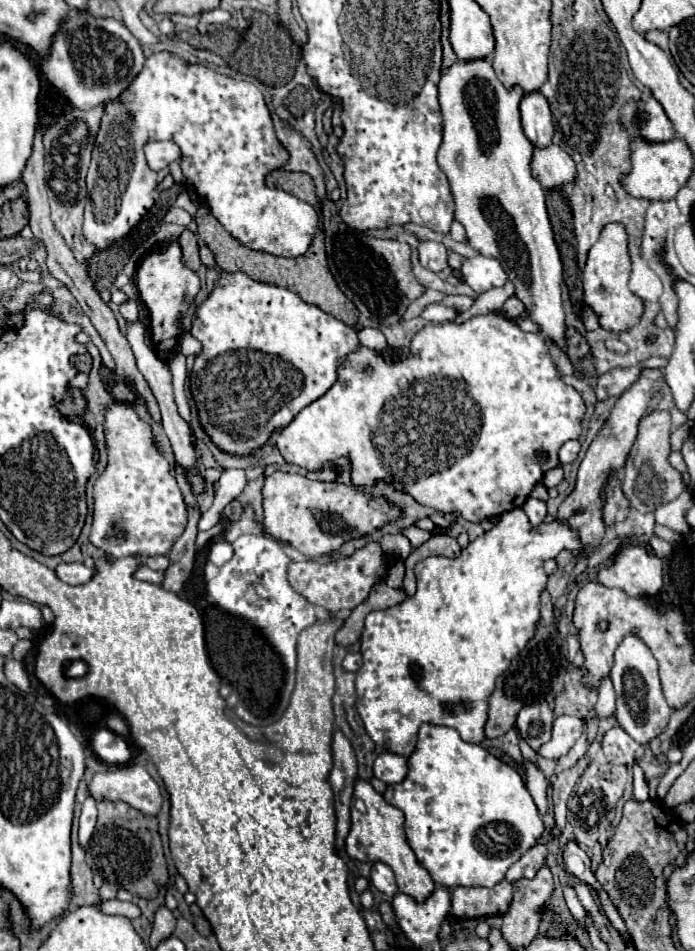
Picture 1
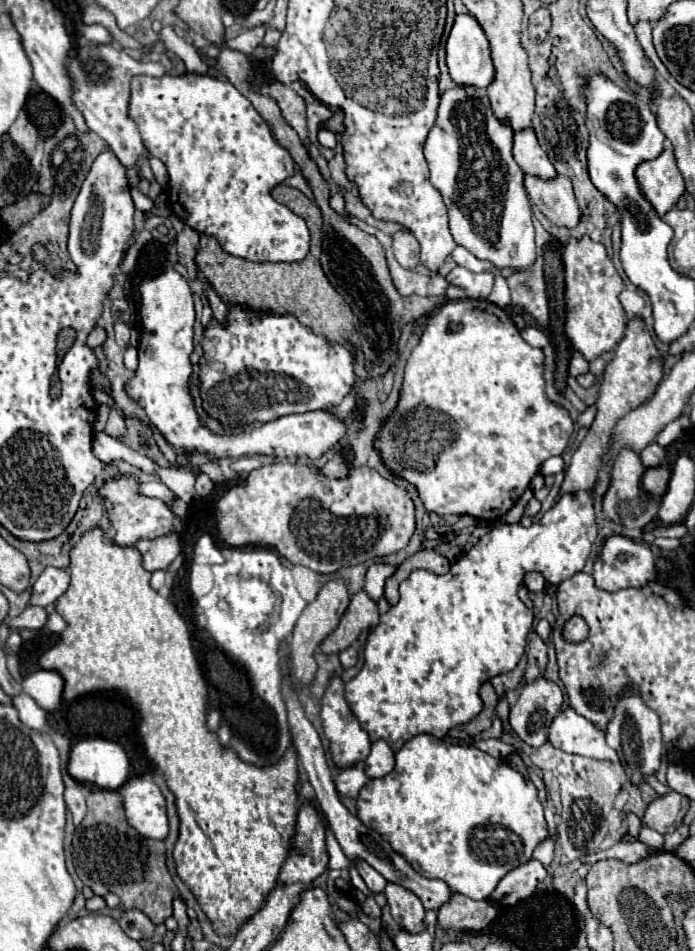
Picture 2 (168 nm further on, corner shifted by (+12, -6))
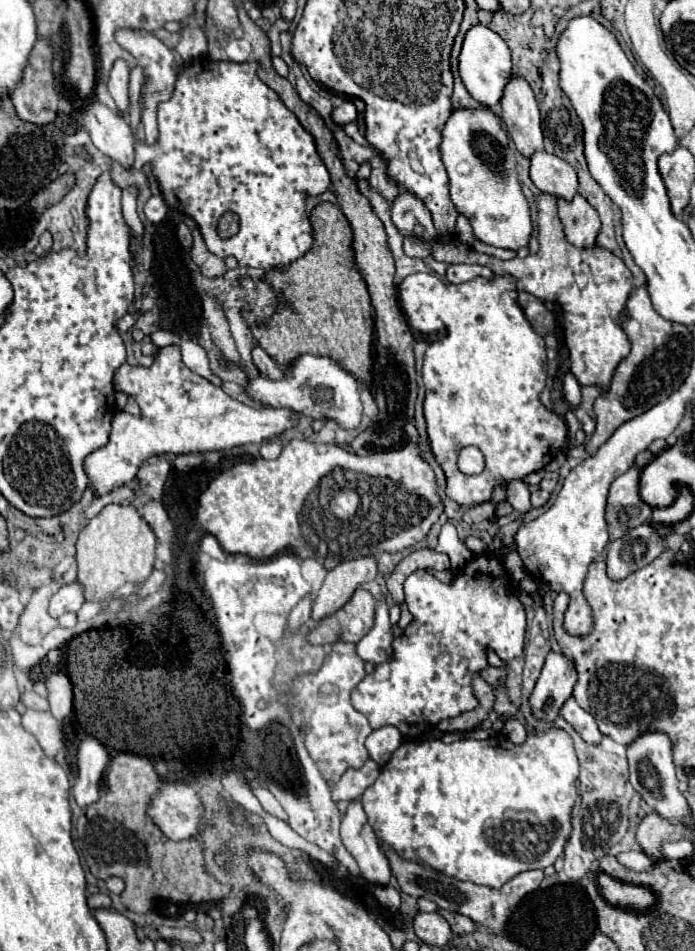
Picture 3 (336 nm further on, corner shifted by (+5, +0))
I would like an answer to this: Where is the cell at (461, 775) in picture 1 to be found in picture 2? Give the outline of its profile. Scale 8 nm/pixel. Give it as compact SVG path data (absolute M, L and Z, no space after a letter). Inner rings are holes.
M416 735L412 737L408 743L404 743L404 747L400 751L396 751L396 767L390 775L382 777L382 779L370 779L362 789L360 789L360 795L358 795L358 819L368 825L370 829L378 831L390 845L396 853L404 855L404 859L408 859L410 865L416 867L416 871L420 871L420 875L428 877L428 879L442 879L448 883L450 891L452 893L462 893L474 901L480 901L480 899L488 899L490 893L496 889L498 881L508 873L512 871L514 867L526 863L526 857L530 859L532 857L532 851L536 847L536 843L540 839L544 839L548 835L548 825L544 821L544 811L542 811L542 805L536 797L536 787L532 781L526 781L516 769L512 769L506 761L498 761L494 757L490 757L488 753L476 749L476 747L460 747L460 745L454 745L454 743L446 743L442 739L436 739L434 735Z

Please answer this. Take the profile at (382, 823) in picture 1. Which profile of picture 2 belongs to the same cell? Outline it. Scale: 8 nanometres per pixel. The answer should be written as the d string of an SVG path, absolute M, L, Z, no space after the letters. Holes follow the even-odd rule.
M388 883L384 895L388 899L390 913L398 925L408 929L410 933L420 933L424 929L424 925L422 925L424 907L422 907L420 899L416 895L412 895L412 891L408 891L406 887L400 887L396 883Z

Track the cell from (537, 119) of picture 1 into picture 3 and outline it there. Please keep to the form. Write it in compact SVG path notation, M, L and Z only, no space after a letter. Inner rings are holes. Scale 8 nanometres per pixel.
M539 151L531 157L531 181L539 191L567 201L575 197L579 185L575 169L567 161L545 151Z

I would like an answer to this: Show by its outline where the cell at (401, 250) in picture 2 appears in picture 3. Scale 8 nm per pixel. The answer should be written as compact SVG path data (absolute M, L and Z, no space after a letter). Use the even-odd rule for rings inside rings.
M401 191L393 199L391 217L403 235L413 235L419 239L435 239L437 237L429 209L413 193Z

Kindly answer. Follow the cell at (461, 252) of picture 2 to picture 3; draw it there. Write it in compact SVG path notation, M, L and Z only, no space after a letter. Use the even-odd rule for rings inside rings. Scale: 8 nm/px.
M459 215L459 217L457 217L456 234L459 235L461 242L469 246L472 246L471 244L475 241L472 229L473 227L471 227L471 223L469 223L469 219L467 219L465 215Z

